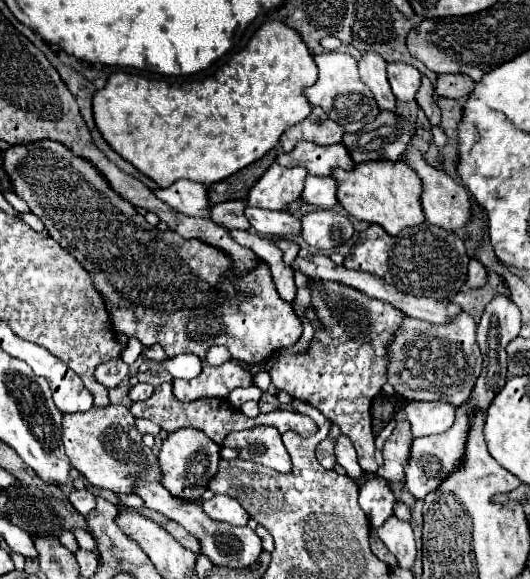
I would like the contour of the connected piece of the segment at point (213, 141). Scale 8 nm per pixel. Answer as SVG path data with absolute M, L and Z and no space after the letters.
M267 21L257 29L245 49L203 81L167 83L123 71L113 73L107 85L93 95L93 119L111 149L133 163L161 189L173 185L177 179L211 185L261 159L279 143L287 127L303 121L305 115L311 113L311 103L305 99L303 89L315 81L317 65L301 35L281 21Z

